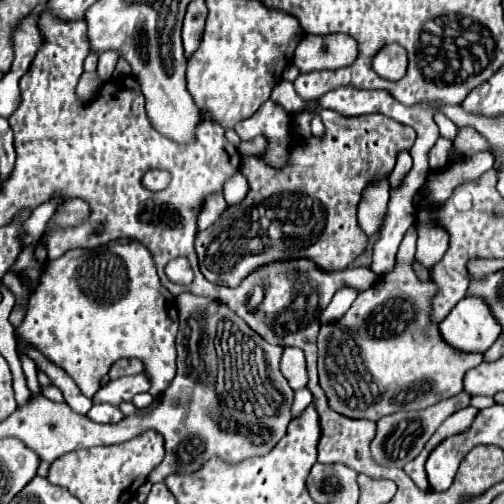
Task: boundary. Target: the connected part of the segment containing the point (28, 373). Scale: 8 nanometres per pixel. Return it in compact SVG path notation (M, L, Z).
M29 362L29 364L21 364L23 366L23 372L25 372L25 378L27 378L27 386L31 388L33 396L39 394L39 382L37 382L37 366L35 362Z

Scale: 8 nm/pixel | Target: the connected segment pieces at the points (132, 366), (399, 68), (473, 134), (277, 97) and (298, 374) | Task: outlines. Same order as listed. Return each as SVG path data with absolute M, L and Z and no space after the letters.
M121 358L111 366L109 376L111 376L111 380L115 380L115 378L121 378L121 376L141 374L141 372L143 372L143 362L139 358Z
M387 44L371 58L371 66L379 76L390 81L397 81L406 74L407 52L399 44Z
M471 127L458 128L453 147L465 156L471 156L474 152L481 151L492 153L487 140Z
M279 82L273 88L271 94L273 102L279 102L283 108L287 108L287 112L297 112L299 108L305 106L305 100L301 100L293 88L293 82Z
M285 348L281 356L281 374L287 378L293 390L307 386L307 370L305 370L305 356L299 348Z

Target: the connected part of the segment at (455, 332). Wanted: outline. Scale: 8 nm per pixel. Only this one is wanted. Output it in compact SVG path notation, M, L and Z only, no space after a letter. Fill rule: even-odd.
M463 298L439 324L443 340L459 352L485 352L501 334L501 326L491 316L481 298Z

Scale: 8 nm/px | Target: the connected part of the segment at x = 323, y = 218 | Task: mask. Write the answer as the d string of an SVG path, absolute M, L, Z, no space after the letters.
M323 108L319 116L325 124L325 134L311 136L295 146L285 166L273 168L267 164L267 160L263 160L263 156L245 156L241 160L241 174L249 180L249 194L241 204L229 206L215 224L199 232L195 238L199 268L209 282L237 288L257 268L295 258L311 260L325 272L345 270L365 250L367 236L357 224L361 190L369 180L381 178L393 170L397 152L411 150L415 144L415 130L383 114L345 118Z

